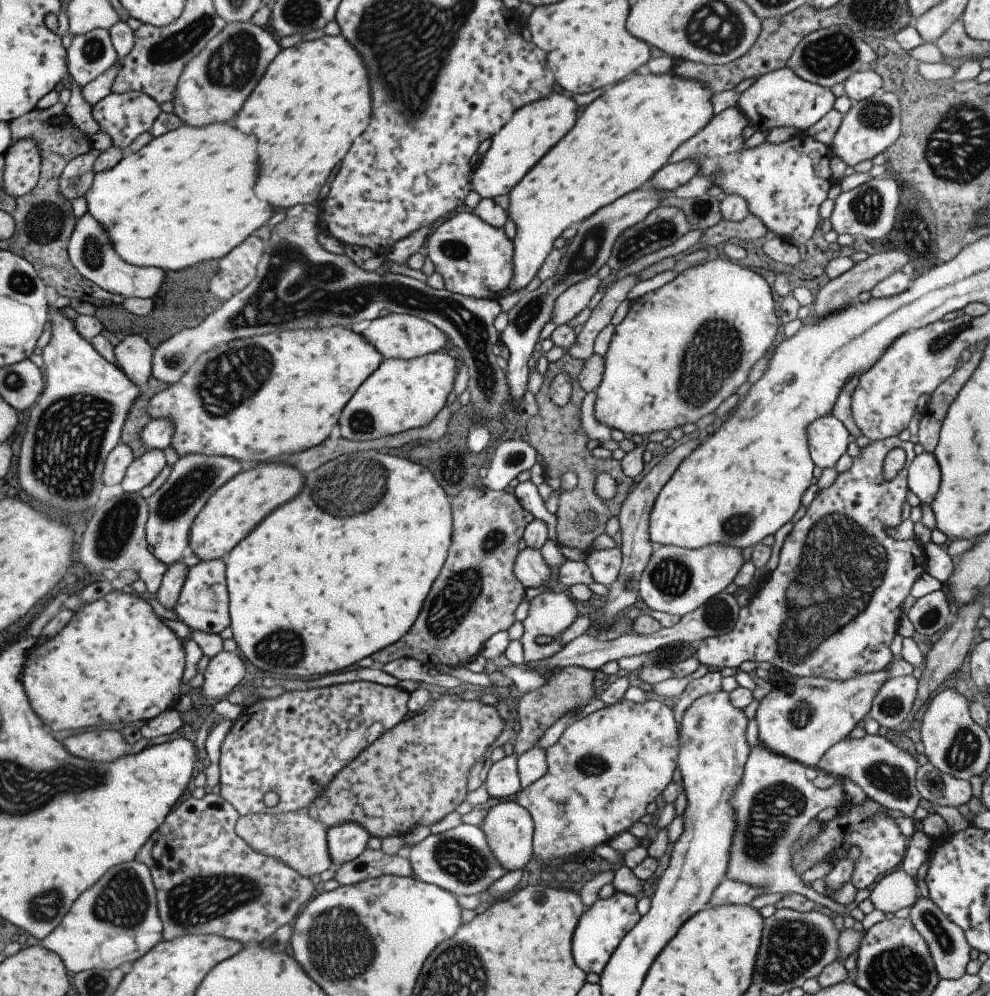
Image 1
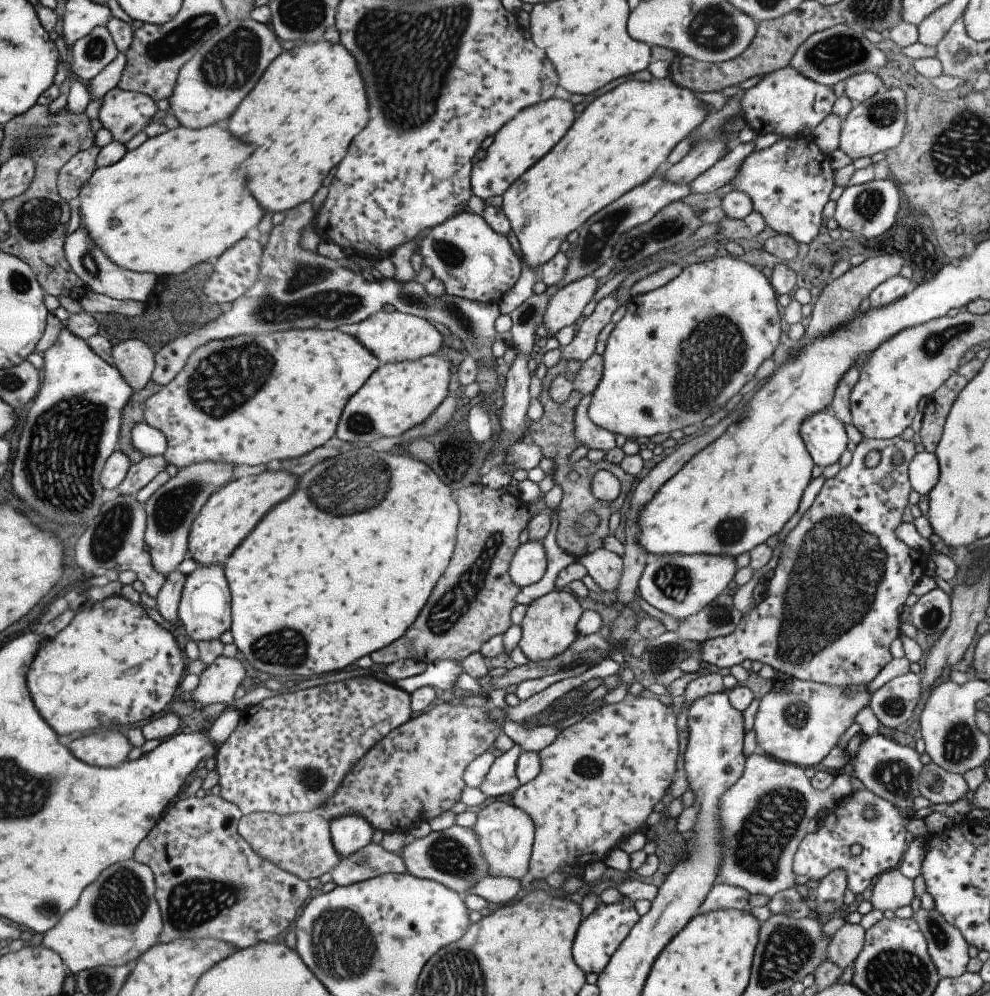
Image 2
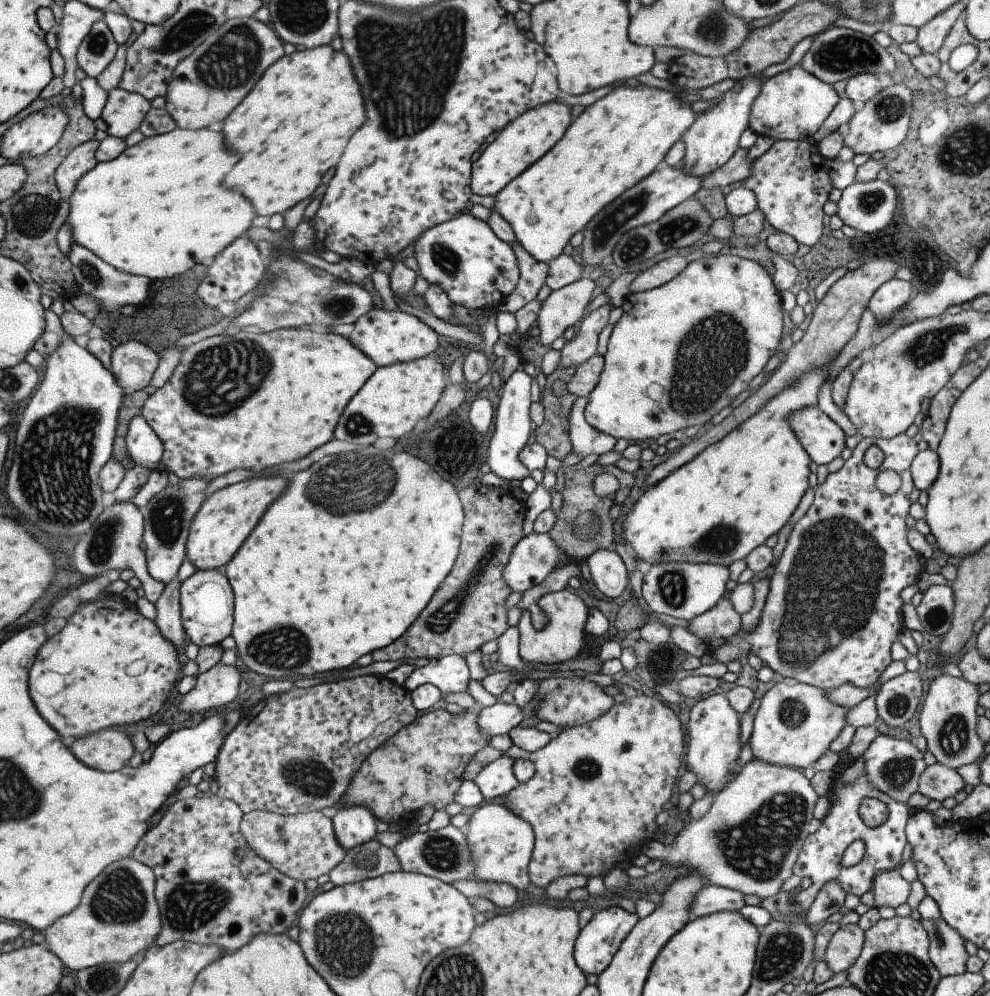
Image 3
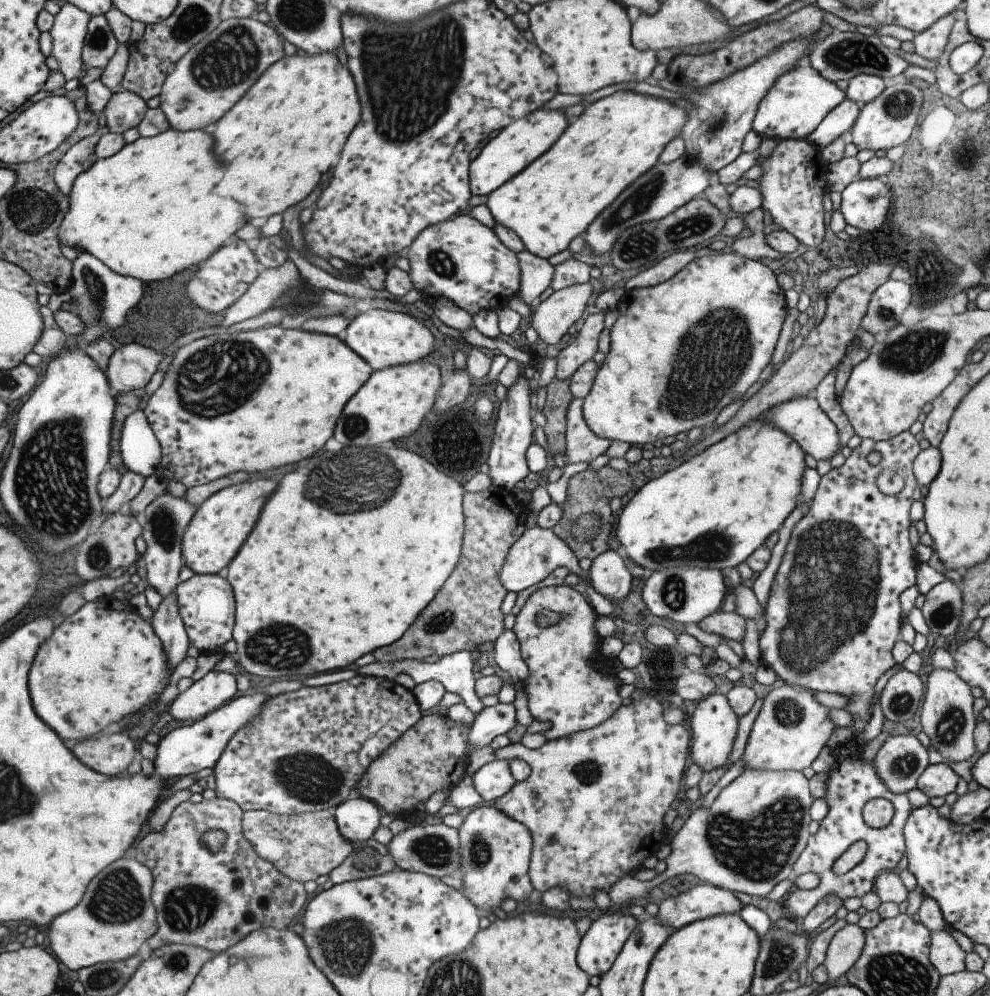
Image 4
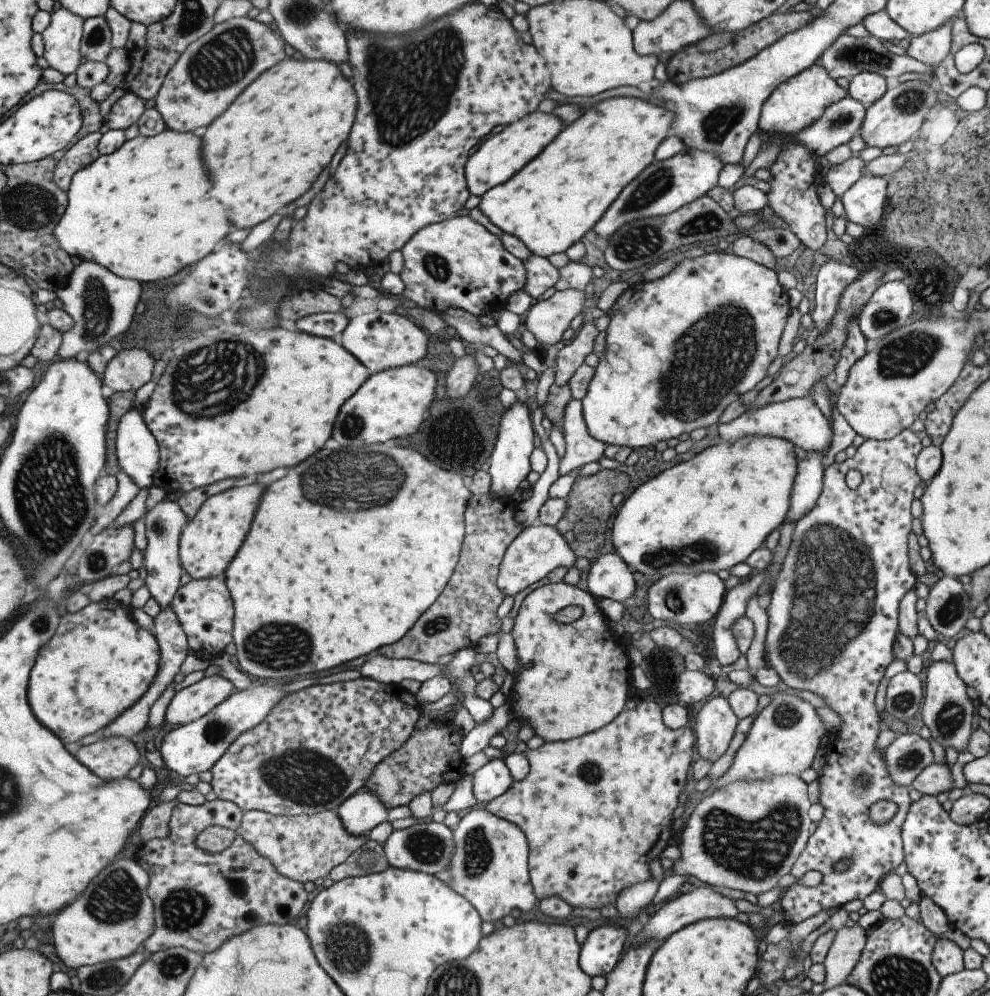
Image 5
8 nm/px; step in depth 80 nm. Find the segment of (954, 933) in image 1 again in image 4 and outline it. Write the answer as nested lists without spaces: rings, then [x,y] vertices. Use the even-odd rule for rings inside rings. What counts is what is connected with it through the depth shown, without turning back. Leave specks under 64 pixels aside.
[[[948,928],[930,932],[928,959],[939,976],[942,977],[965,970],[963,965],[965,954],[951,937]]]

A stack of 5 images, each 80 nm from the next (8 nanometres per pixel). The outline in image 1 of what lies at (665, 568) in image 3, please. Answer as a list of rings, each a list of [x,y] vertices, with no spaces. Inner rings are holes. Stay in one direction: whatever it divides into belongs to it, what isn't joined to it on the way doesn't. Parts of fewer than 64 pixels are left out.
[[[653,543],[649,560],[641,573],[637,590],[651,610],[683,616],[695,610],[732,582],[743,564],[741,549],[731,545],[708,544],[696,549]]]

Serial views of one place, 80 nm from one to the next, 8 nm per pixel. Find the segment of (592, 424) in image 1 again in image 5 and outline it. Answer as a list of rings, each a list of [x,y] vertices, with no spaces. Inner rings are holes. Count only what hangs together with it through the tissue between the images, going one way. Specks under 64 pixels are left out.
[[[571,398],[565,406],[561,430],[565,452],[559,461],[557,474],[563,476],[571,469],[581,468],[593,461],[601,461],[606,444],[587,432],[579,399]]]

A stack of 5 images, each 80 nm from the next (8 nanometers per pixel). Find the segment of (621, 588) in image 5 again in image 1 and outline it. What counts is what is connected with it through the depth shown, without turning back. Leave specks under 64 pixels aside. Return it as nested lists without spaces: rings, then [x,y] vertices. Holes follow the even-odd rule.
[[[614,547],[596,551],[589,550],[584,561],[594,582],[607,587],[617,578],[621,559],[620,550]]]

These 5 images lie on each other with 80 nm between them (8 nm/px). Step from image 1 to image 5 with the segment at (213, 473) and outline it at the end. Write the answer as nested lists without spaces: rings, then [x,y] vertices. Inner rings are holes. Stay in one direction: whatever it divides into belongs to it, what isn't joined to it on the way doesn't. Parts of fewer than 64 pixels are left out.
[[[166,498],[138,515],[143,520],[146,536],[146,547],[141,552],[142,566],[144,566],[146,572],[144,585],[147,587],[150,596],[157,601],[161,610],[170,606],[171,599],[179,586],[181,565],[178,559],[178,540],[182,528],[187,524],[188,516],[175,501]]]

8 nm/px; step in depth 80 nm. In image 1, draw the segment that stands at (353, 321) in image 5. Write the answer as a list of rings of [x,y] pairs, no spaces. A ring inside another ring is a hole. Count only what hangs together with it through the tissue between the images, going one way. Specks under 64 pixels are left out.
[[[388,313],[383,317],[376,317],[360,335],[384,359],[396,358],[409,360],[427,353],[439,351],[448,346],[446,336],[430,322],[418,316]]]

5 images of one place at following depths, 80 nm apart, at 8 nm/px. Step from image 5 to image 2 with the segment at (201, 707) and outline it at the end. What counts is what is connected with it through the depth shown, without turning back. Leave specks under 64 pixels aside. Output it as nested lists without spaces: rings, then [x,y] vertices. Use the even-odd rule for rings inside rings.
[[[219,655],[198,676],[198,685],[192,690],[193,702],[231,705],[233,694],[241,684],[245,670],[235,657]]]

